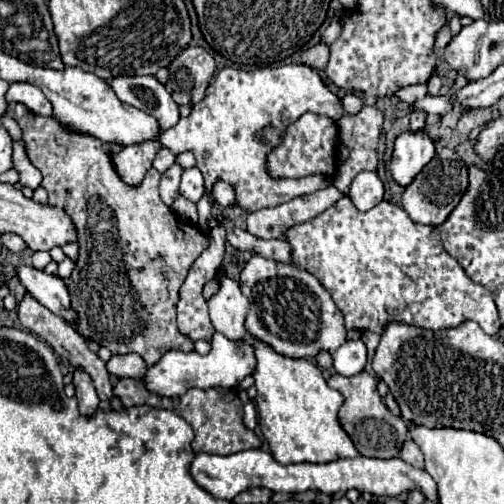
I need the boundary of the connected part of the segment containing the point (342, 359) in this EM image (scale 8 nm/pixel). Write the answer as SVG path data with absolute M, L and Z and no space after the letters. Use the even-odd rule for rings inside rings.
M347 340L339 350L333 352L333 368L341 376L355 376L363 372L367 364L367 350L363 340Z

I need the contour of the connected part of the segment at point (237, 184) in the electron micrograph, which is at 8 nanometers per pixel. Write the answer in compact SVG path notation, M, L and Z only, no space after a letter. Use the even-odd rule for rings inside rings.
M305 64L278 67L257 66L251 72L239 68L223 68L209 84L205 98L193 106L193 112L161 134L161 144L175 156L189 150L197 158L197 168L211 192L217 180L233 186L237 204L247 212L275 208L295 196L311 194L329 186L325 176L307 176L297 180L275 180L267 174L265 156L281 142L285 128L305 112L331 116L335 122L343 116L341 100L323 84L321 76Z

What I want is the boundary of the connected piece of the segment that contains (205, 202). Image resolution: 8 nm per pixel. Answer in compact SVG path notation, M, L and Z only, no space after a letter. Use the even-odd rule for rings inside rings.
M209 194L203 196L199 202L197 202L197 212L199 212L199 220L197 220L197 226L203 230L203 232L209 232L209 220L211 220L211 202L209 202Z

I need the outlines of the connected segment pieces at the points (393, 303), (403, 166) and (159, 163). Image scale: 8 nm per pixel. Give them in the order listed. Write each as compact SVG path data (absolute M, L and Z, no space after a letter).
M343 196L313 220L291 226L285 238L293 246L293 262L311 272L331 294L343 314L347 330L371 330L381 334L389 322L405 322L429 330L439 330L459 326L465 320L475 320L487 334L497 334L501 330L491 292L485 286L475 284L463 272L459 262L445 252L433 226L413 222L403 212L403 208L391 202L383 200L367 212L359 212L351 198Z
M409 130L397 136L391 158L391 176L397 184L407 186L423 166L435 156L435 142L425 130Z
M161 148L161 150L157 152L157 156L155 156L155 168L157 168L159 172L165 172L173 162L175 162L175 156L173 156L167 148Z

